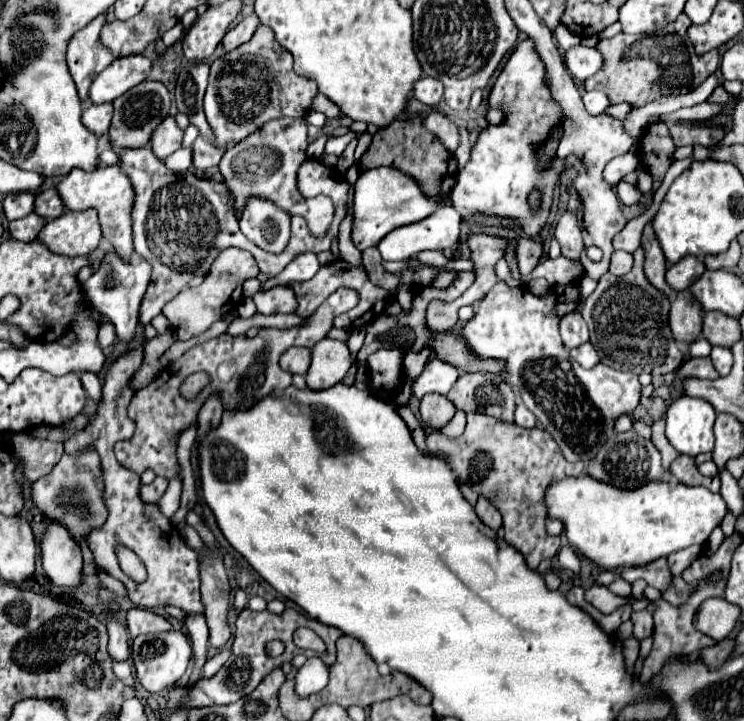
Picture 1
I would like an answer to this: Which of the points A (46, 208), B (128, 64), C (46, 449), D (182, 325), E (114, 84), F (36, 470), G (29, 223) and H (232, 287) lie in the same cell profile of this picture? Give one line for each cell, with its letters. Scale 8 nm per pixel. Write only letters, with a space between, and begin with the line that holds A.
A
B E
C F
D H
G

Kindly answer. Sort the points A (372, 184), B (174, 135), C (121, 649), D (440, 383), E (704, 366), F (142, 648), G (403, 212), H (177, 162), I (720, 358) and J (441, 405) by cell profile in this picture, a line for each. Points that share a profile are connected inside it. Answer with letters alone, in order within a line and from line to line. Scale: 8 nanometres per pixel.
A G
B
C
D
E
F
H
I
J

